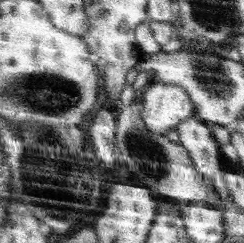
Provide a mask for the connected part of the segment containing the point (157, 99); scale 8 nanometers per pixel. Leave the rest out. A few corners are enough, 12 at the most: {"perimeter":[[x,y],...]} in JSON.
{"perimeter":[[152,81],[142,91],[143,117],[167,134],[197,117],[182,85]]}

